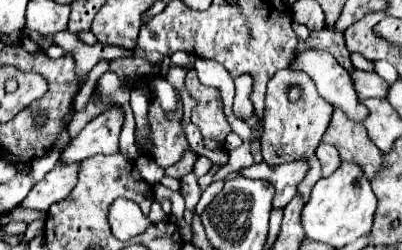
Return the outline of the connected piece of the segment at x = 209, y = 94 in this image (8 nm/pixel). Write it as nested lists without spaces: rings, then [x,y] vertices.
[[[194,69],[186,75],[186,89],[196,99],[196,107],[192,109],[192,123],[200,129],[204,147],[222,149],[224,139],[230,133],[230,125],[222,113],[222,99],[218,89],[200,85]]]

